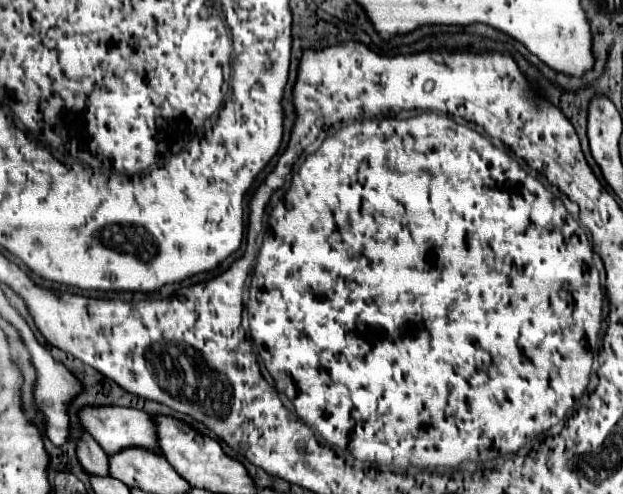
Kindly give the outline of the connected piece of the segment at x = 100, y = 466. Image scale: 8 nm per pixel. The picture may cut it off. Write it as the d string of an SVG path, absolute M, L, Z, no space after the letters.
M90 434L78 442L78 460L90 476L110 476L108 472L108 454L92 440Z

